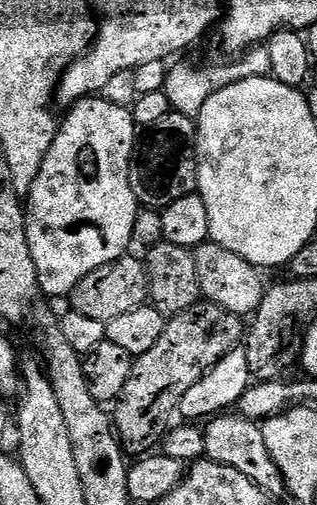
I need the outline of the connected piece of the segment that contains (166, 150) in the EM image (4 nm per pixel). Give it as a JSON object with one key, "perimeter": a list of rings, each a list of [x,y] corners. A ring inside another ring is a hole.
{"perimeter":[[[171,112],[160,124],[149,127],[141,135],[134,159],[130,162],[130,187],[142,208],[164,208],[191,193],[198,185],[198,128],[195,119]]]}

